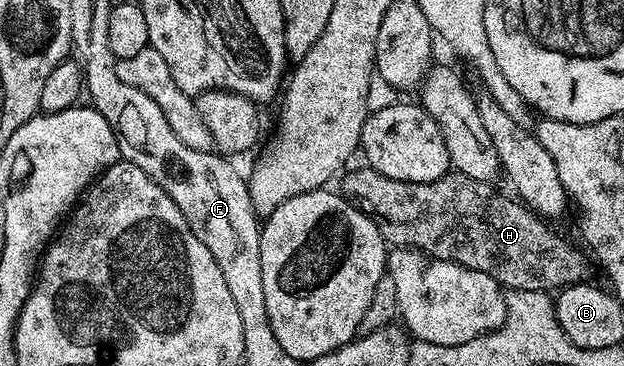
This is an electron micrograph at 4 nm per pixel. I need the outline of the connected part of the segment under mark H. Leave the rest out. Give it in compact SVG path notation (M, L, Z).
M360 165L357 171L345 170L339 183L339 194L355 205L363 215L370 217L378 233L384 238L385 244L393 248L410 247L434 259L445 259L481 271L494 277L501 288L512 291L556 293L561 287L569 287L571 283L582 283L589 278L588 263L584 260L583 250L580 252L574 244L567 243L552 228L555 226L549 225L535 211L528 210L523 202L499 195L491 182L474 181L474 177L466 177L460 171L452 169L447 175L434 181L411 183L386 177L373 167Z

